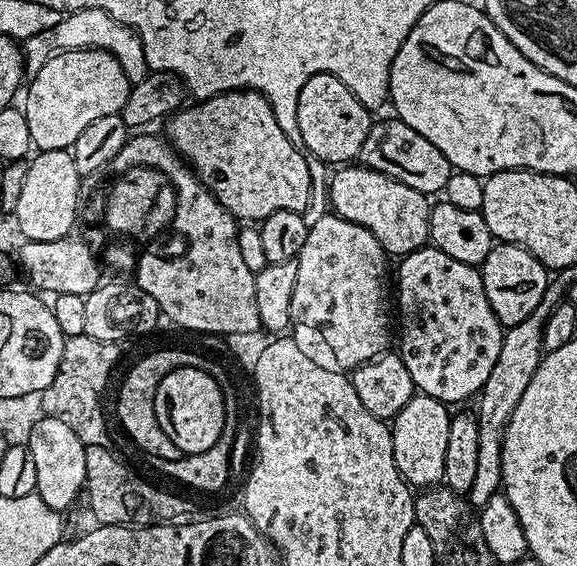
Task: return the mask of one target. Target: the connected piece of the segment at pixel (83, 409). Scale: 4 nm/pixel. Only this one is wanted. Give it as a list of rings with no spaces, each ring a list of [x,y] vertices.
[[[88,335],[68,336],[56,370],[56,378],[40,394],[42,412],[47,416],[65,422],[76,438],[86,446],[110,448],[110,432],[106,429],[106,416],[102,413],[102,391],[110,380],[110,371],[118,360],[117,343],[97,340]]]

